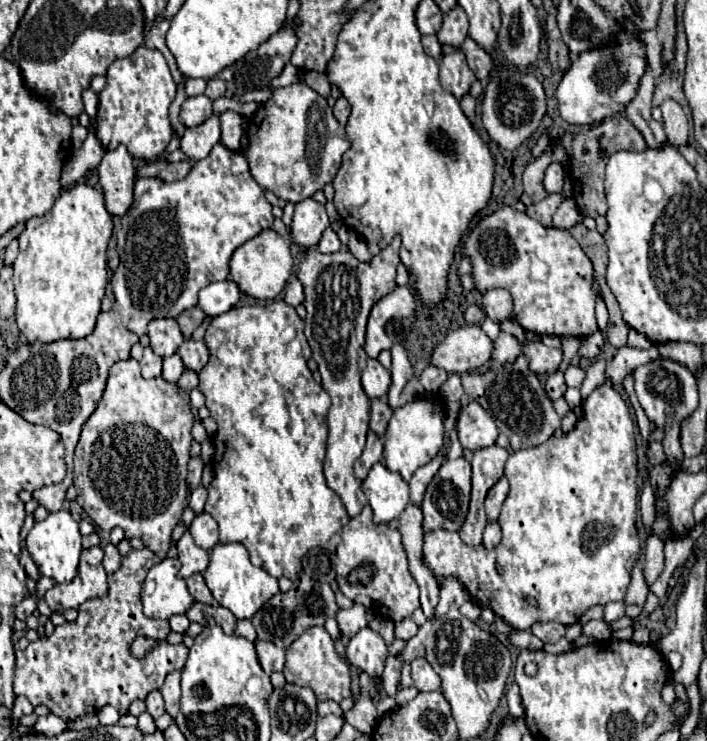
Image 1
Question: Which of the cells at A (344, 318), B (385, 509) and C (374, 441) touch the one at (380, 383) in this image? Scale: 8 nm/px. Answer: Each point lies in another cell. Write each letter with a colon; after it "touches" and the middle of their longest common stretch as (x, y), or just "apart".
A: touches (360, 380)
B: apart
C: apart

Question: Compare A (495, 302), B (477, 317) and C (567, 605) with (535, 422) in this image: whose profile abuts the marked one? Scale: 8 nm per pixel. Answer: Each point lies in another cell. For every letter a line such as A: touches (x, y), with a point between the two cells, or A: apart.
A: apart
B: apart
C: touches (533, 446)

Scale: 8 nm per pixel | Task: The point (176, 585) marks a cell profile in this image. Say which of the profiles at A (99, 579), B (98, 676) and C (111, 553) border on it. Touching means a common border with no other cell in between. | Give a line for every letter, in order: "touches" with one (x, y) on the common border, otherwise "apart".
A: apart
B: touches (140, 595)
C: apart

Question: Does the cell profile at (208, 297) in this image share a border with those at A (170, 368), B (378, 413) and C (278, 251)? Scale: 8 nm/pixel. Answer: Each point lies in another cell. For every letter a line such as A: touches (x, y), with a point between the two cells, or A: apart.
A: apart
B: apart
C: touches (236, 284)

